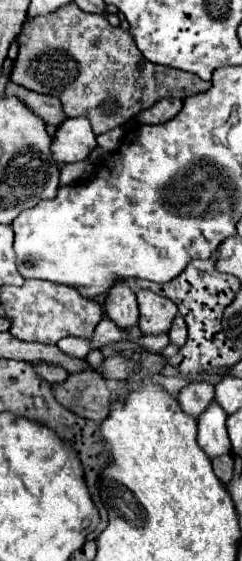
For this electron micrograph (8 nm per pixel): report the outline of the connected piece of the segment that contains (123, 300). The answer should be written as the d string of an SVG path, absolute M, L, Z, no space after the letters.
M116 282L106 300L104 300L104 312L106 316L122 330L132 328L138 324L138 304L136 304L136 294L130 290L126 282Z

